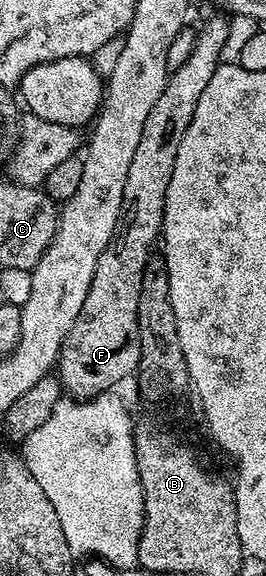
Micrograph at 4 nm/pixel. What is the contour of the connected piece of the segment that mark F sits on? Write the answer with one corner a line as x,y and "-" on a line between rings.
226,16
211,17
195,34
195,46
185,63
170,70
161,99
149,111
145,128
137,142
137,152
129,163
129,175
125,175
123,212
113,239
105,247
97,267
93,271
93,283
89,283
89,295
81,303
81,315
73,323
65,339
57,362
60,386
67,389
72,398
86,399
114,390
118,381
134,374
141,359
141,339
137,335
137,303
141,299
141,275
153,256
153,250
161,237
163,208
169,191
169,179
173,179
173,163
177,159
177,147
181,147
181,135
197,111
197,99
201,99
209,79
223,61
225,38
229,36
229,20

